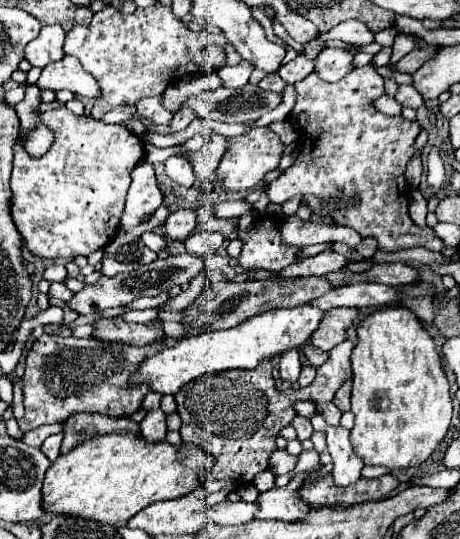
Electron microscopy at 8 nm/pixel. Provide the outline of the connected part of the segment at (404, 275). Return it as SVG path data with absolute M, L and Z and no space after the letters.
M374 263L370 269L354 273L350 269L344 271L344 285L354 285L362 281L374 281L382 285L408 285L418 281L416 269L406 263Z

